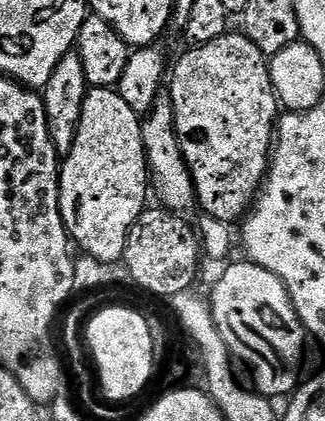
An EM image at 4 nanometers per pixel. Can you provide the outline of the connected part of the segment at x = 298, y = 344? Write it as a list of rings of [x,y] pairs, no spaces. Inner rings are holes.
[[[248,260],[240,261],[230,261],[225,267],[230,266],[218,276],[213,286],[213,319],[230,355],[249,369],[253,377],[252,389],[262,398],[284,399],[292,395],[299,385],[297,377],[301,374],[301,361],[305,358],[307,331],[295,312],[283,280],[267,272],[267,268]],[[265,370],[273,374],[265,374]]]

